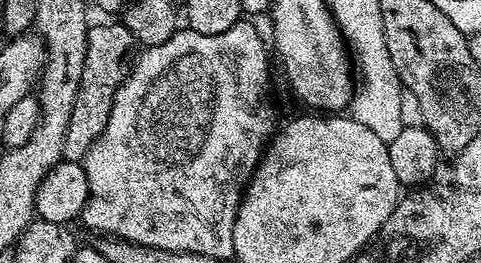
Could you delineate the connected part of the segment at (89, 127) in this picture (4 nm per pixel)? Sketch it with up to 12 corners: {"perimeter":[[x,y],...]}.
{"perimeter":[[90,24],[62,158],[84,162],[103,135],[135,42]]}

